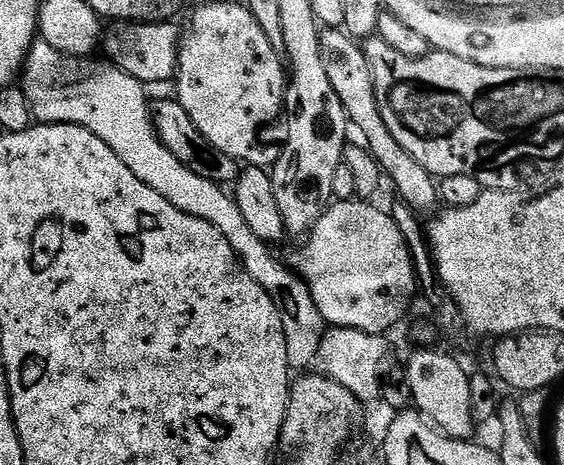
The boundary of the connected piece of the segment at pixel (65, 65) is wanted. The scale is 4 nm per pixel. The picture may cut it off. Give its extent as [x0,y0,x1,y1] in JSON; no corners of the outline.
[22,41,326,373]

